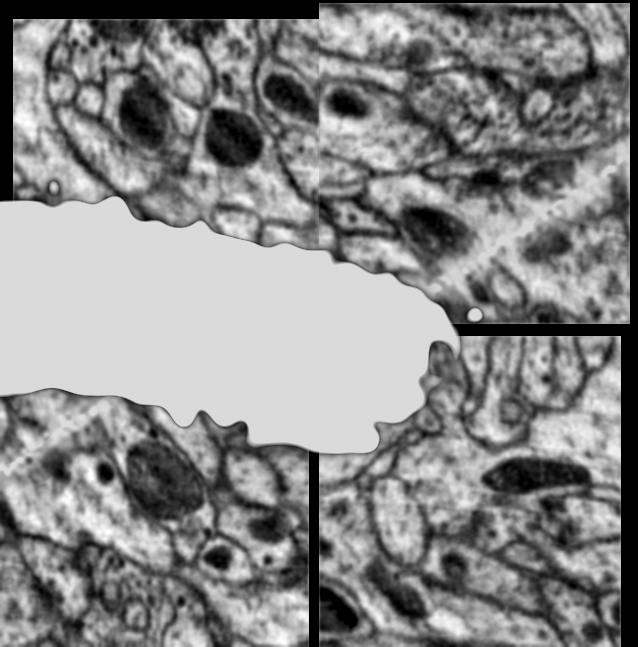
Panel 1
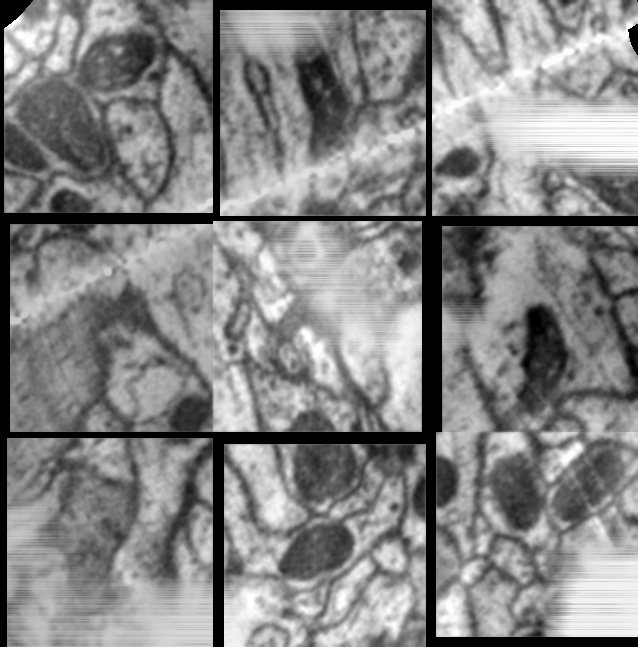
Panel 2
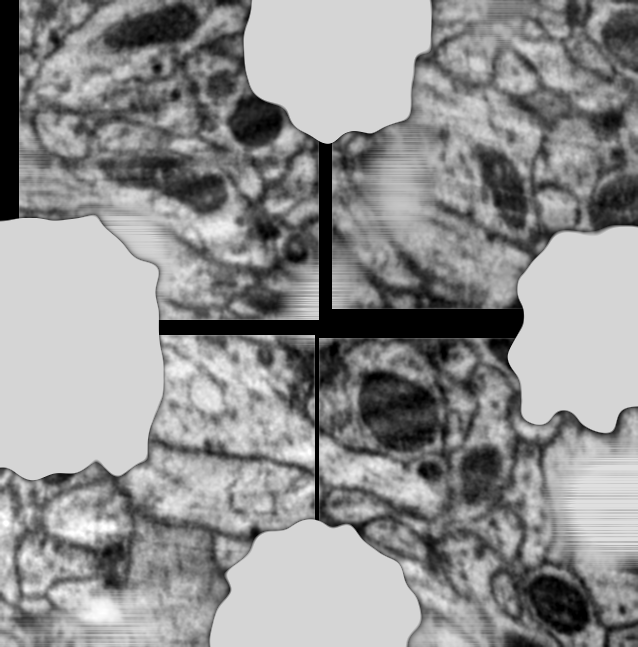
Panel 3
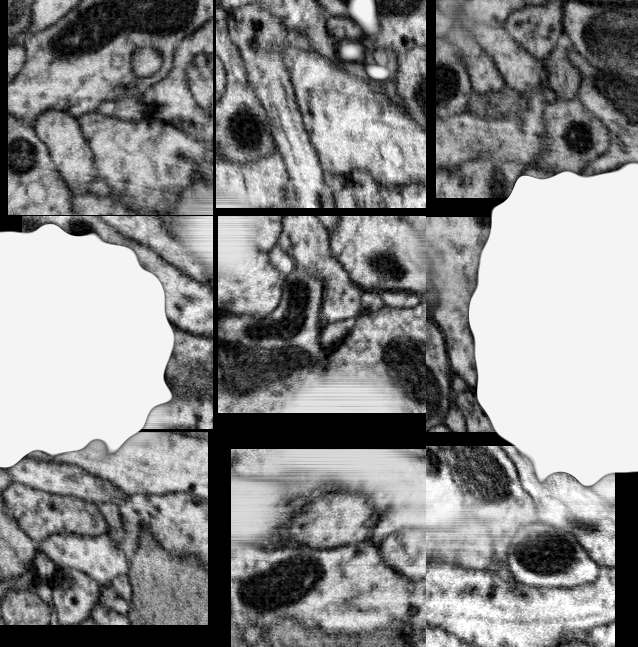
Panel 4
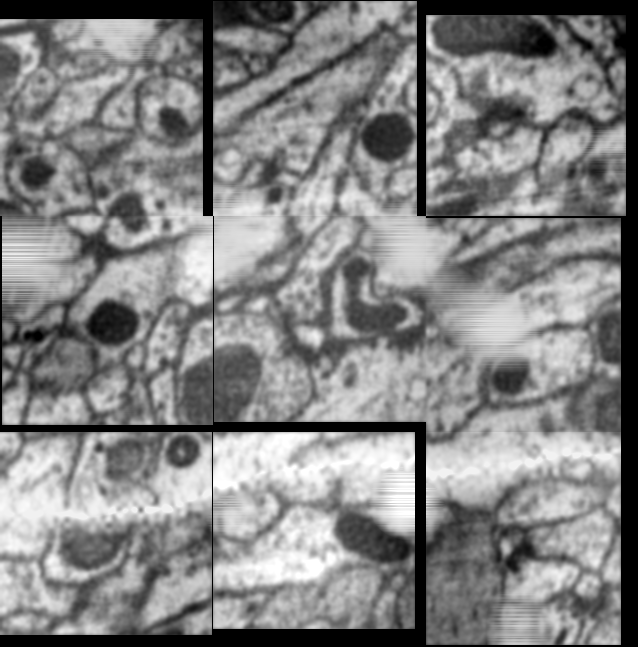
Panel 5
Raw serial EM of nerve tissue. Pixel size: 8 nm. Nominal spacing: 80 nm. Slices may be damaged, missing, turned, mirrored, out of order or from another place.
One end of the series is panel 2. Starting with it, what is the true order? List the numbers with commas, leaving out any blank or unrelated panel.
2, 3, 5, 4, 1

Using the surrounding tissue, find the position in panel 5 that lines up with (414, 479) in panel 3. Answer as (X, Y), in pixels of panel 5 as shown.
(205, 458)

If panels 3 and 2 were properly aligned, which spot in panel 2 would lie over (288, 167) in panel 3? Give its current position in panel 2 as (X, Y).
(367, 199)

